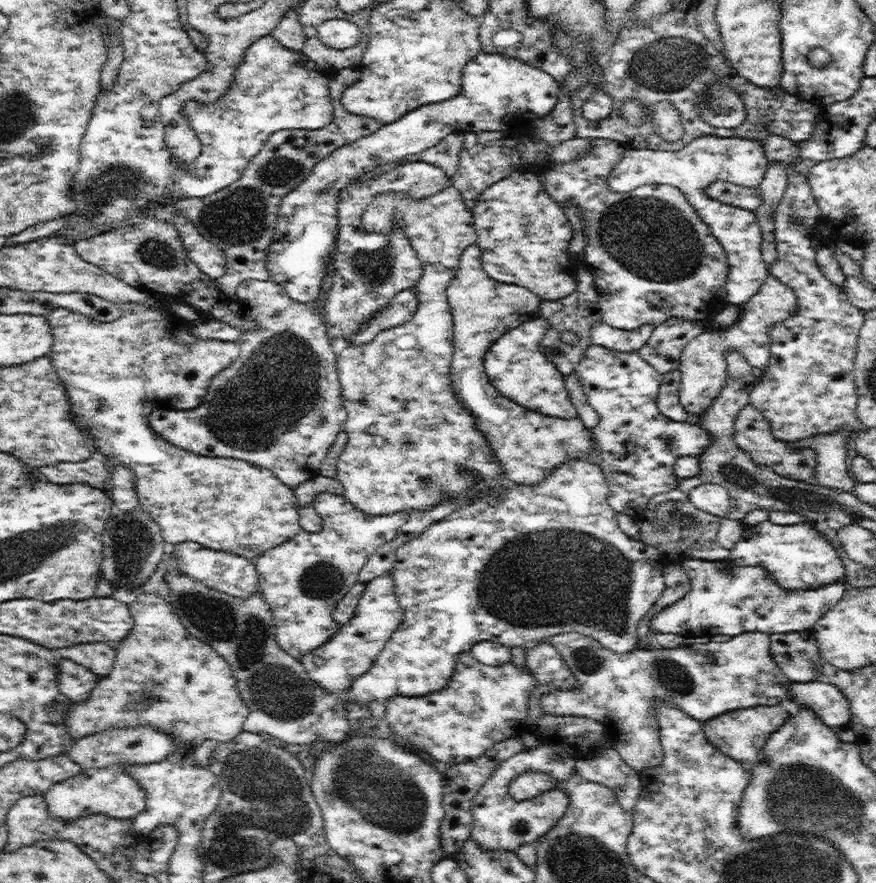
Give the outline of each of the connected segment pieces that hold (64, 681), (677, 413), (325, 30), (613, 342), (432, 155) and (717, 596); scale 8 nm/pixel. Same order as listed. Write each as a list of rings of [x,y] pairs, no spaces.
[[[61,658],[59,668],[61,668],[59,674],[61,692],[67,698],[71,698],[75,704],[85,704],[93,696],[93,690],[101,682],[101,678],[93,674],[87,666],[67,658]]]
[[[673,370],[661,376],[661,386],[659,386],[659,394],[655,398],[657,408],[663,416],[667,416],[667,420],[673,422],[685,422],[691,420],[689,414],[683,410],[683,406],[679,404],[679,388],[681,388],[681,372]]]
[[[349,20],[321,22],[317,28],[317,34],[319,34],[319,42],[335,50],[349,50],[357,44],[357,38],[361,38],[359,28]]]
[[[595,322],[589,332],[589,342],[595,346],[609,348],[609,350],[627,352],[627,350],[643,346],[651,338],[653,330],[655,330],[655,326],[651,326],[651,324],[643,324],[635,330],[619,330],[605,322]]]
[[[447,134],[433,148],[421,152],[419,162],[433,164],[439,170],[443,170],[445,176],[451,178],[457,170],[457,164],[459,164],[459,152],[461,152],[463,140],[465,140],[463,134]]]
[[[683,560],[681,566],[691,592],[683,596],[683,600],[665,606],[655,614],[649,626],[655,634],[671,632],[681,638],[697,638],[699,642],[705,642],[715,634],[727,634],[733,638],[743,632],[765,632],[769,636],[809,630],[825,612],[839,604],[843,592],[849,588],[847,582],[835,582],[817,590],[785,592],[765,574],[765,568],[739,568],[729,560]]]

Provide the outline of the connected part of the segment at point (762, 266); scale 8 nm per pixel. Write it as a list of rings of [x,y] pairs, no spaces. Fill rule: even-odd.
[[[701,136],[691,140],[685,148],[677,152],[665,150],[631,150],[625,148],[621,160],[615,164],[613,172],[607,176],[607,186],[615,194],[627,194],[643,184],[669,184],[669,188],[679,188],[691,208],[697,212],[699,220],[703,220],[709,228],[709,234],[721,244],[727,254],[729,276],[725,288],[725,304],[741,306],[751,300],[769,276],[769,268],[761,256],[761,228],[753,212],[741,210],[739,206],[729,206],[719,200],[713,200],[705,194],[707,186],[725,180],[737,186],[757,188],[767,172],[767,160],[763,156],[761,142],[741,140],[741,138],[717,138],[717,136]]]

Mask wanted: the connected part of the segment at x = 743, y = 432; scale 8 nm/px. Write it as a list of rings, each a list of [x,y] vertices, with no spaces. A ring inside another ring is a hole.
[[[753,404],[743,406],[743,410],[737,414],[733,438],[735,438],[735,444],[741,450],[745,450],[757,466],[769,466],[769,468],[773,468],[775,474],[785,476],[789,480],[797,480],[797,482],[811,482],[811,478],[815,476],[817,452],[813,448],[793,448],[789,442],[777,440],[771,434],[769,420],[765,420],[765,416],[761,416],[761,412],[757,408],[753,408]]]

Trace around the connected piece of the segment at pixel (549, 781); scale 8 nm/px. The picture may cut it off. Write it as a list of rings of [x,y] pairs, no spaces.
[[[525,772],[523,776],[517,776],[509,784],[509,794],[521,802],[521,800],[531,800],[543,794],[551,794],[557,788],[559,782],[555,782],[549,774],[543,772]]]

